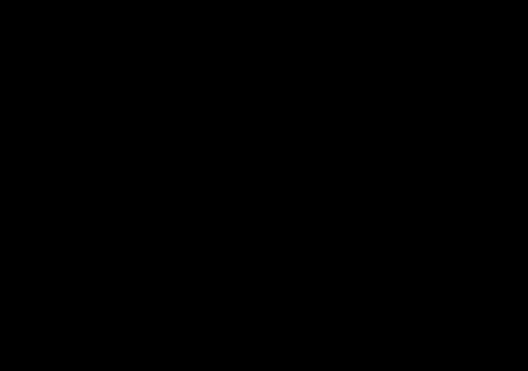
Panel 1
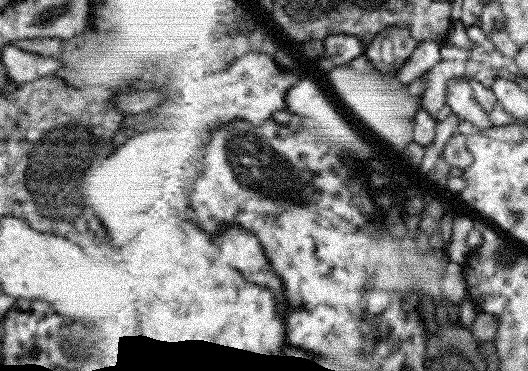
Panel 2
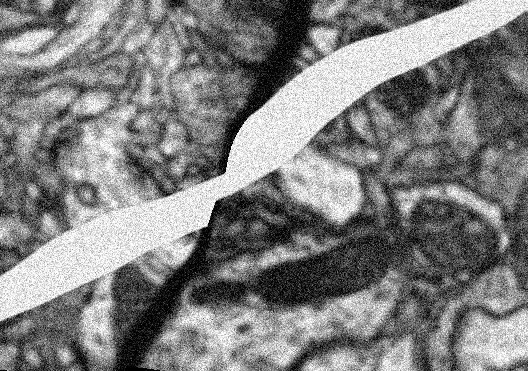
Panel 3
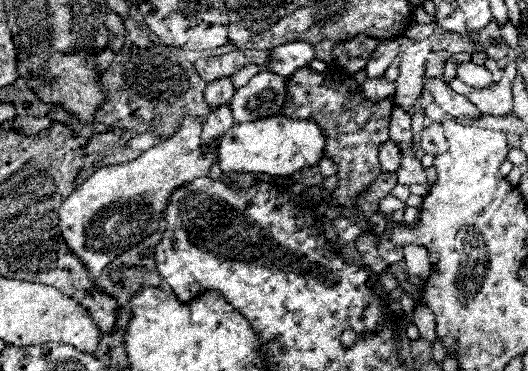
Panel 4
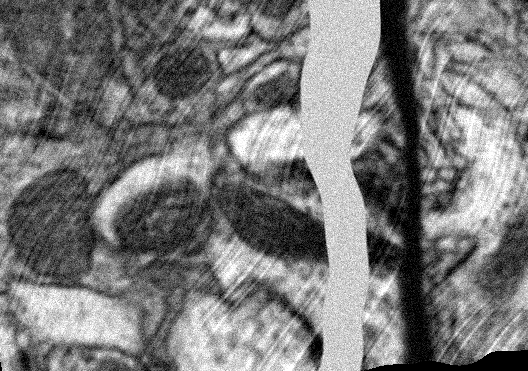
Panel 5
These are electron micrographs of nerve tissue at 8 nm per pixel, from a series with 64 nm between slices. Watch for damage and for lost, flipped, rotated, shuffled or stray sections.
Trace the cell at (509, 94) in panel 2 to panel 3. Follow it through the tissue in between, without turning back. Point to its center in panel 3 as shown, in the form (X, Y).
(134, 42)

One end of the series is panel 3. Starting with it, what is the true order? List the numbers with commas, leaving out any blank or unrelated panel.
3, 5, 4, 2

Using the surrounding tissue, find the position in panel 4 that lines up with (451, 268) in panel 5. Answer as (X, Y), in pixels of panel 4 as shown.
(420, 283)

